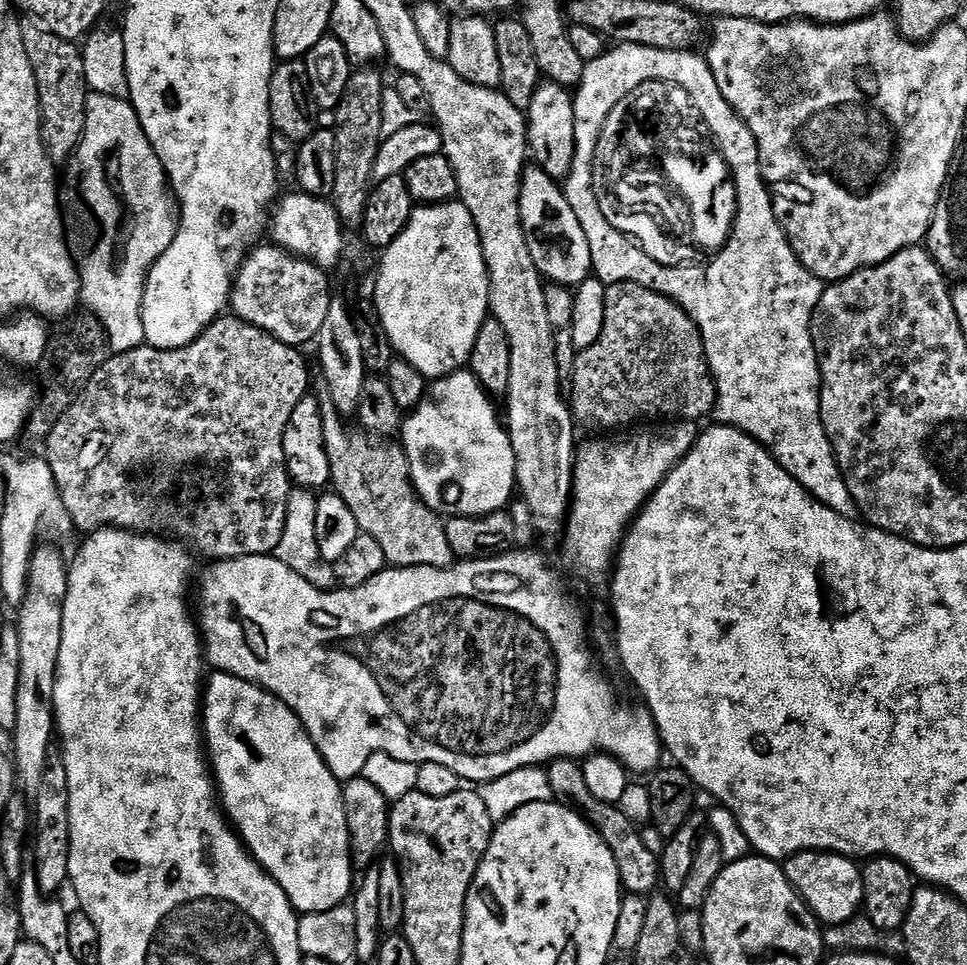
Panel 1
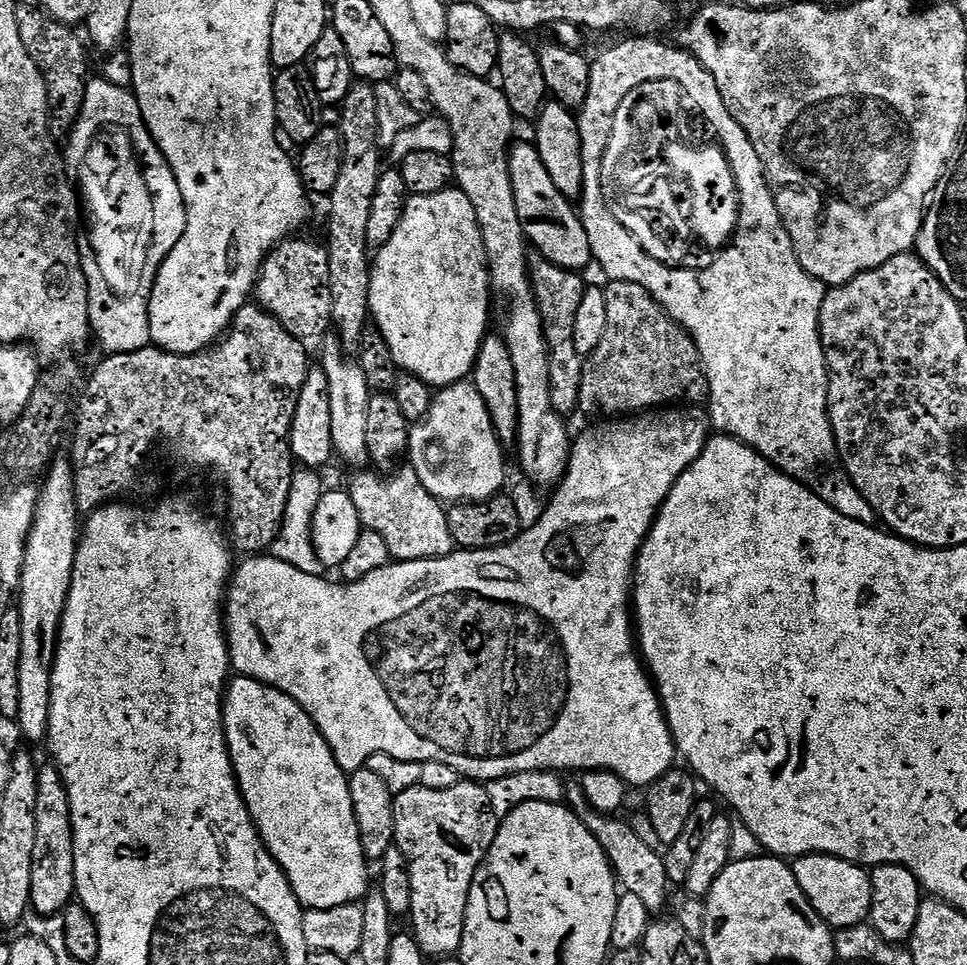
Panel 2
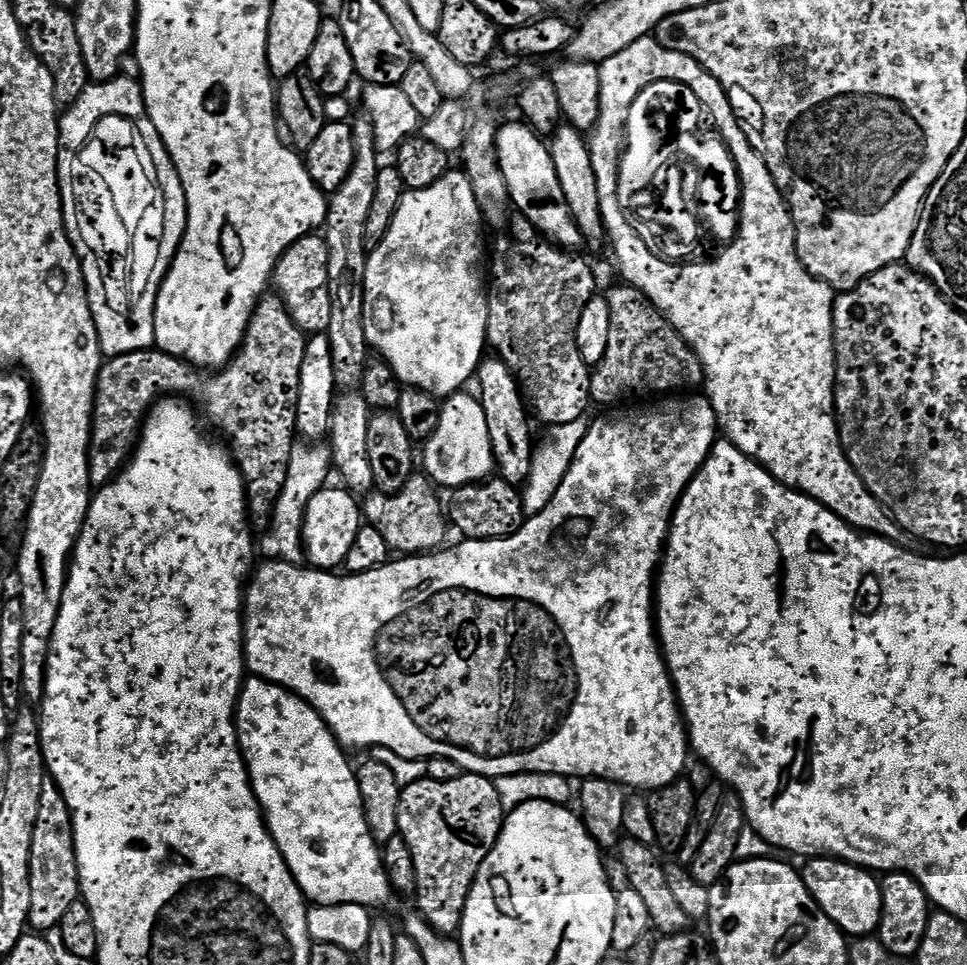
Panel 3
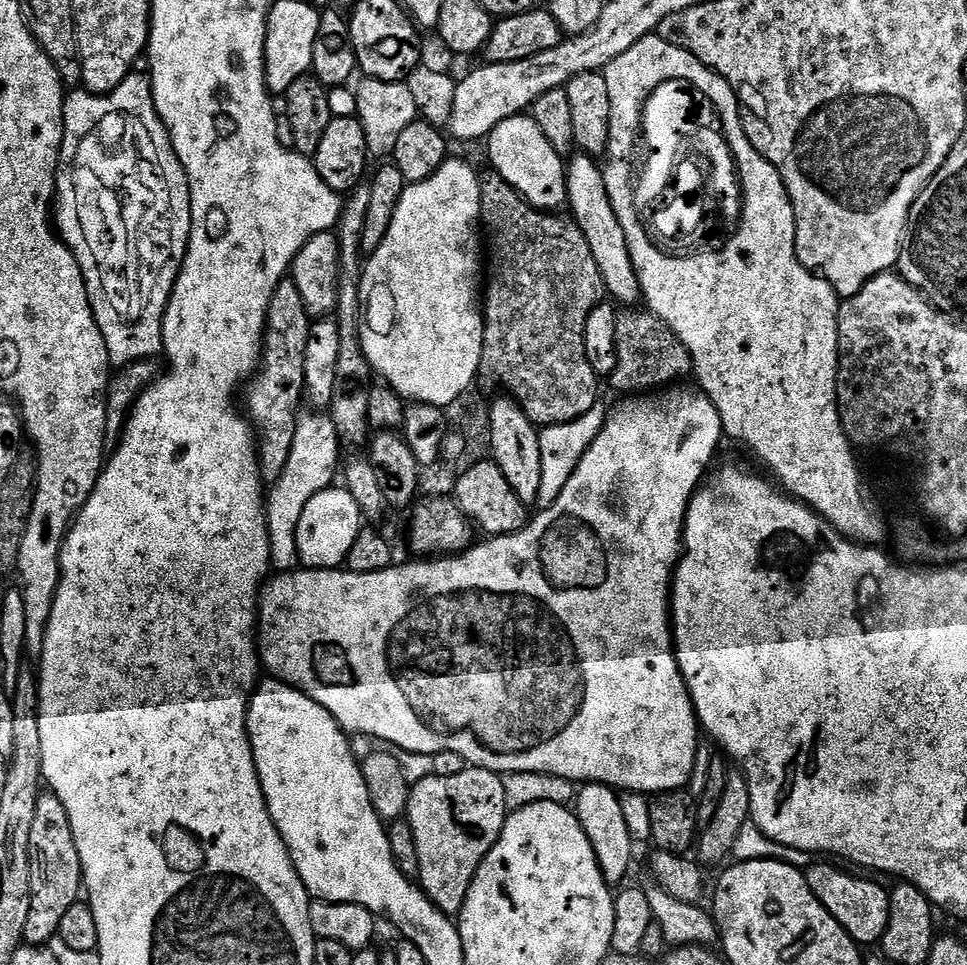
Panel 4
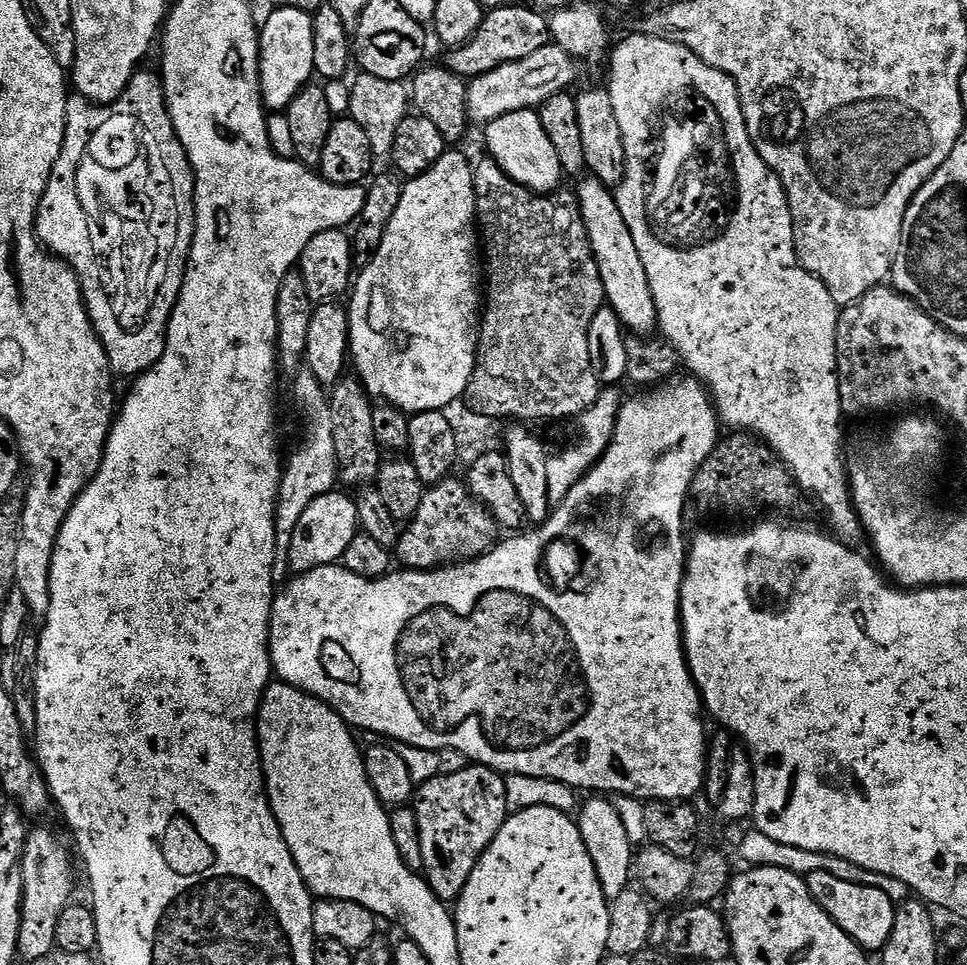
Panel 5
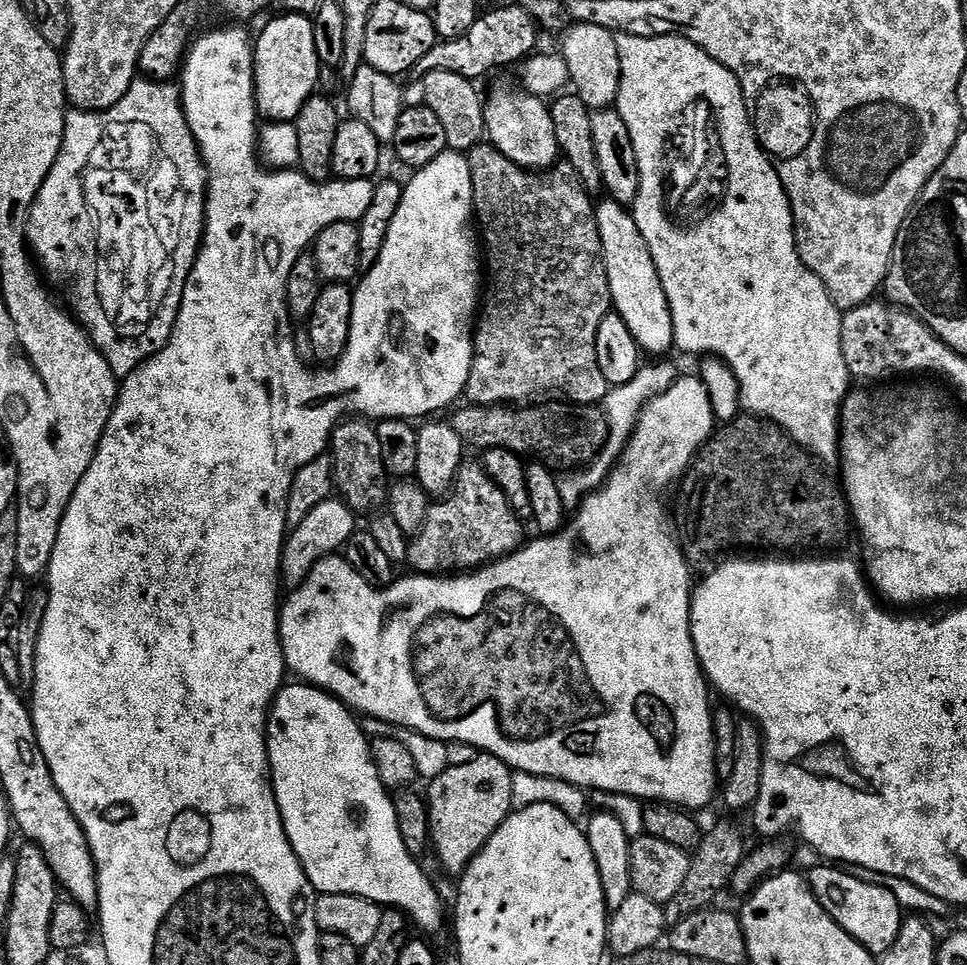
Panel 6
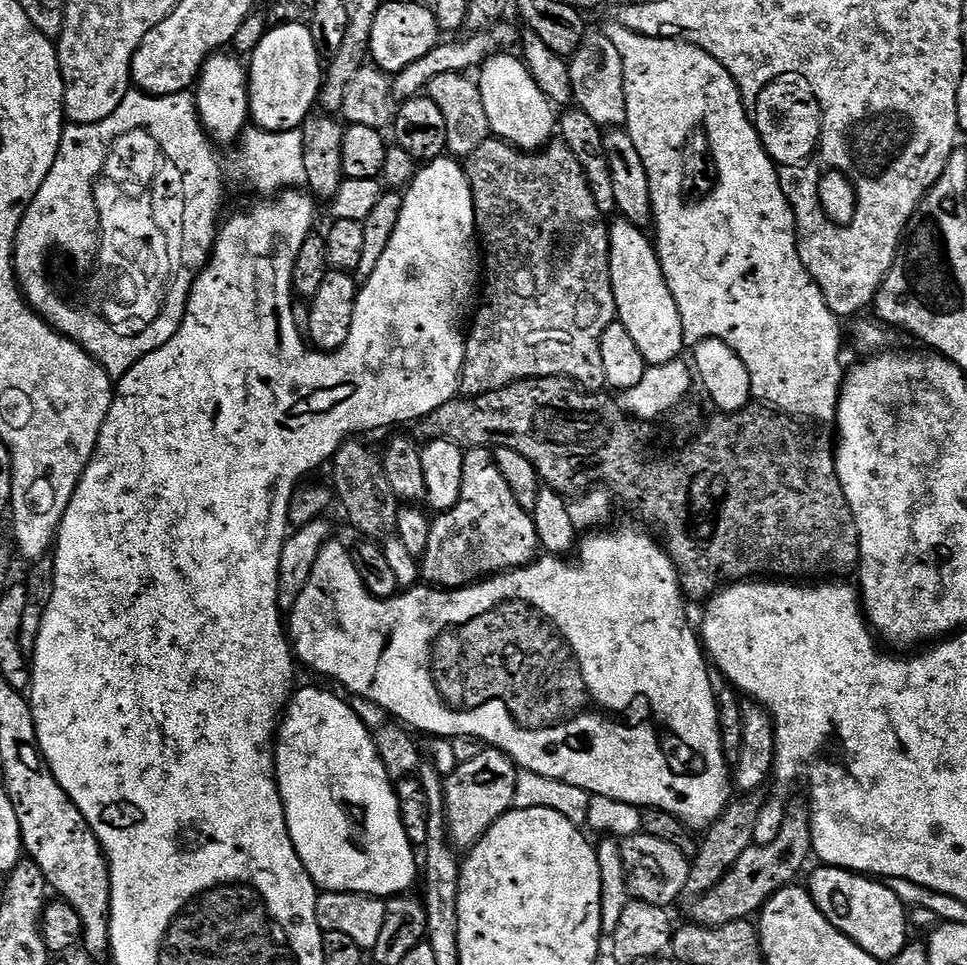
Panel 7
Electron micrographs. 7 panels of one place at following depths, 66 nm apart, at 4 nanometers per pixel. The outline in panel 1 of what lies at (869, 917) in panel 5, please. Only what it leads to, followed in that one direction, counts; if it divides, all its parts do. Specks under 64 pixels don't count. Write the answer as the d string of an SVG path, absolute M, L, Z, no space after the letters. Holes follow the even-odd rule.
M795 852L783 861L782 867L821 925L841 924L861 915L864 907L864 874L853 857L837 856L835 852Z

